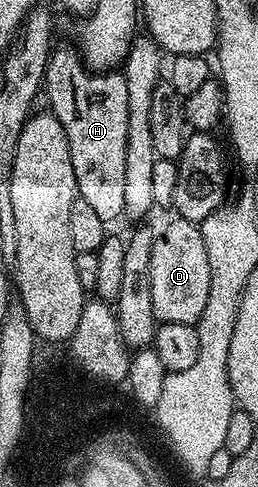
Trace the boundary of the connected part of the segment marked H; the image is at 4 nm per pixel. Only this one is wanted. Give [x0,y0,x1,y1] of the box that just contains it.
[44,46,127,225]

